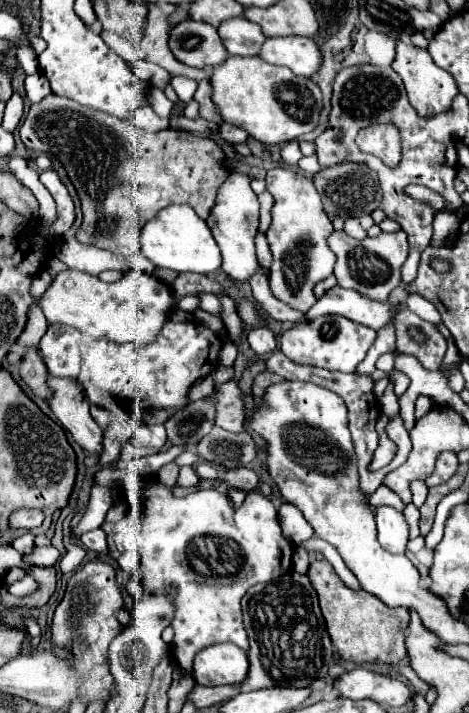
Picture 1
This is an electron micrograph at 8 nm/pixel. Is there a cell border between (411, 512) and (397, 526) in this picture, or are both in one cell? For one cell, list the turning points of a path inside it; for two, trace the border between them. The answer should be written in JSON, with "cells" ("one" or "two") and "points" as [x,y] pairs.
{"cells":"two","points":[[403,512],[409,526],[410,539]]}

